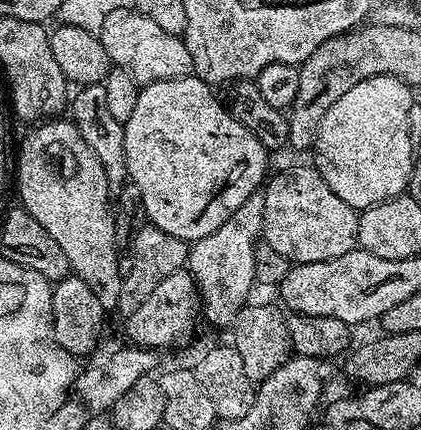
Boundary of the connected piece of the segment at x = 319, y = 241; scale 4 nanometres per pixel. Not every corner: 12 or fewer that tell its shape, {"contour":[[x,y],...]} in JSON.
{"contour":[[312,165],[268,179],[263,241],[290,264],[358,249],[358,211]]}

